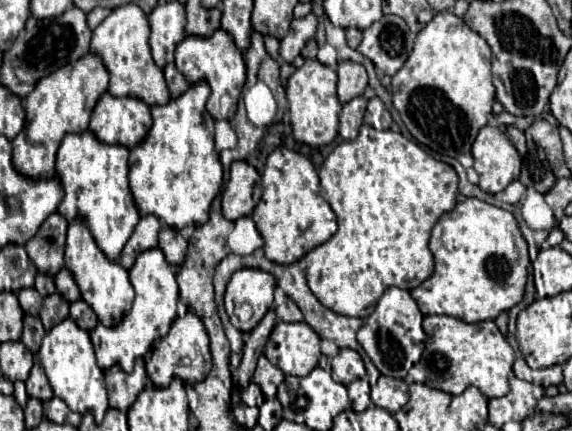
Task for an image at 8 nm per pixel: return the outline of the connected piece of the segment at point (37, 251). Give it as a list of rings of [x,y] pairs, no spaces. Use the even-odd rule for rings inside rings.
[[[54,212],[40,230],[26,242],[26,252],[36,268],[44,274],[56,274],[64,266],[64,242],[68,220]]]

